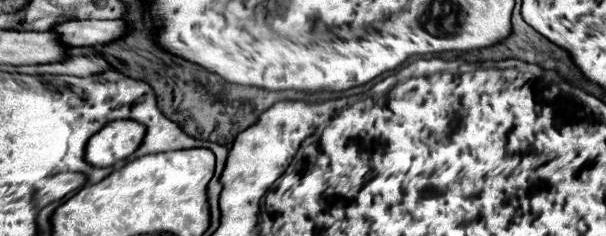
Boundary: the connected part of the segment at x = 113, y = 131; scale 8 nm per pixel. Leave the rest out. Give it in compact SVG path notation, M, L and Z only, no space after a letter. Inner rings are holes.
M110 121L94 137L90 137L86 147L86 161L96 167L116 165L128 159L142 143L146 127L138 121Z

